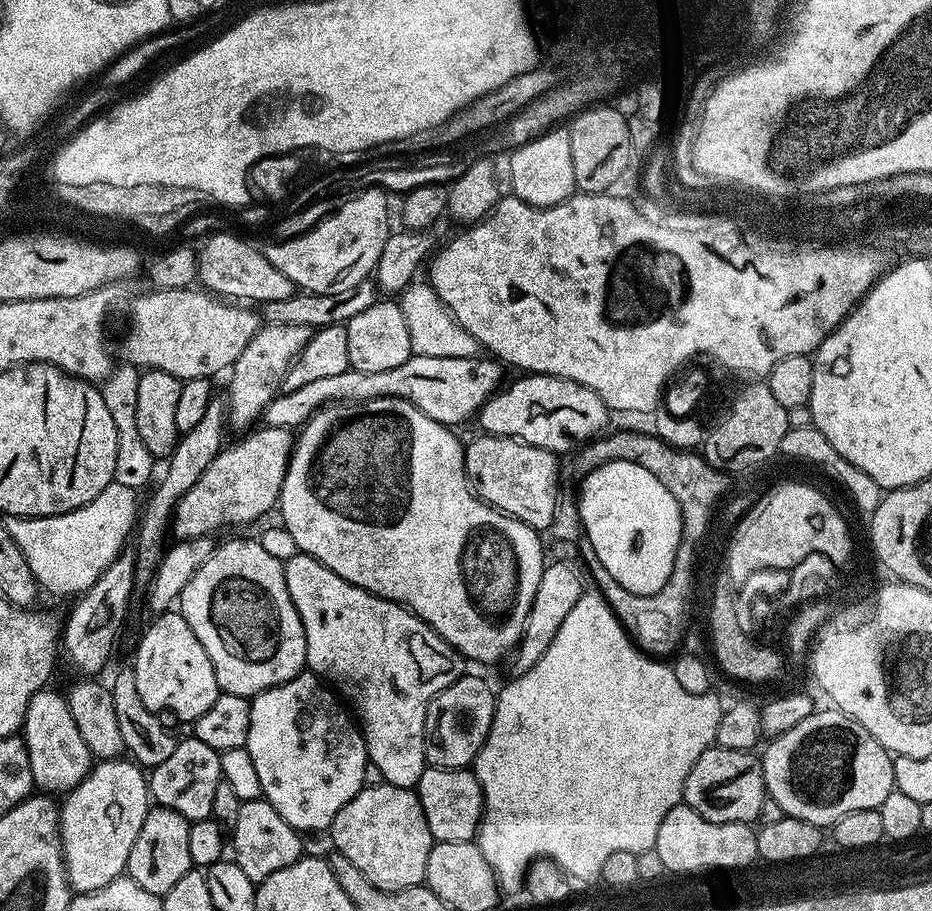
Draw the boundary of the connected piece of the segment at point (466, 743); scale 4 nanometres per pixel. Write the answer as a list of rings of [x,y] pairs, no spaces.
[[[465,674],[430,702],[424,727],[424,758],[433,768],[468,768],[490,734],[497,693],[480,676]]]

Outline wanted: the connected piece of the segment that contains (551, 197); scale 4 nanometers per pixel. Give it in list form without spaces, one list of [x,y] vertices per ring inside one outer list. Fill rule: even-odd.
[[[567,131],[544,133],[526,146],[517,148],[507,157],[511,195],[535,208],[549,208],[568,200],[577,191],[574,178],[574,158],[570,158],[570,138]]]

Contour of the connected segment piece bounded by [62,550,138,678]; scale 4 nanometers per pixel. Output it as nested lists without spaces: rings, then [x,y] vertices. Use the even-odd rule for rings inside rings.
[[[124,550],[120,556],[114,558],[110,566],[83,595],[75,601],[76,605],[72,608],[72,613],[62,624],[62,652],[68,655],[68,660],[85,677],[92,678],[104,668],[104,663],[112,656],[112,647],[116,644],[116,634],[120,630],[120,623],[124,620],[124,614],[128,610],[128,598],[132,594],[132,583],[138,580],[136,571],[136,554],[132,550]]]

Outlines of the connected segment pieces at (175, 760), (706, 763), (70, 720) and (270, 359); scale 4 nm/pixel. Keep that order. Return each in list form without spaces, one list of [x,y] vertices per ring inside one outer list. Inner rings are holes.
[[[177,739],[174,754],[170,754],[170,758],[166,758],[166,762],[157,768],[151,769],[147,777],[151,799],[161,808],[182,814],[189,822],[209,819],[214,806],[214,790],[218,790],[218,782],[222,779],[220,755],[201,740]]]
[[[713,746],[705,750],[698,762],[694,762],[684,783],[683,803],[710,822],[751,825],[760,819],[765,795],[764,766],[755,751],[726,750]]]
[[[44,687],[41,692],[34,694],[34,698],[30,698],[30,706],[24,715],[22,735],[30,754],[32,783],[41,793],[57,794],[56,792],[60,792],[59,794],[67,794],[80,785],[94,767],[94,758],[90,754],[86,742],[82,742],[82,734],[74,722],[74,714],[70,714],[67,699],[61,693],[59,696],[58,693],[51,692],[51,687]]]
[[[268,322],[254,334],[254,338],[250,338],[246,350],[242,350],[242,354],[238,354],[238,358],[230,369],[232,377],[228,380],[226,420],[231,427],[233,424],[236,428],[248,430],[263,417],[269,402],[281,391],[289,366],[295,362],[312,334],[313,329],[306,326]]]

